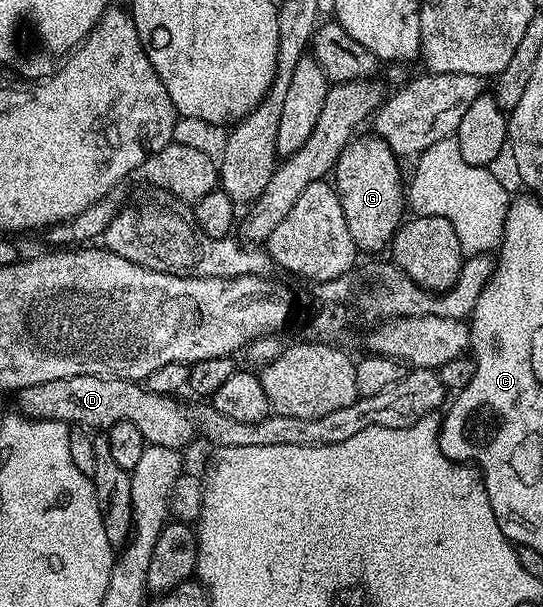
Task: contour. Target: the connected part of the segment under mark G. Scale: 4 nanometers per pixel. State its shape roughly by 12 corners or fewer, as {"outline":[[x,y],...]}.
{"outline":[[351,139],[333,186],[356,248],[386,252],[405,219],[387,143]]}

